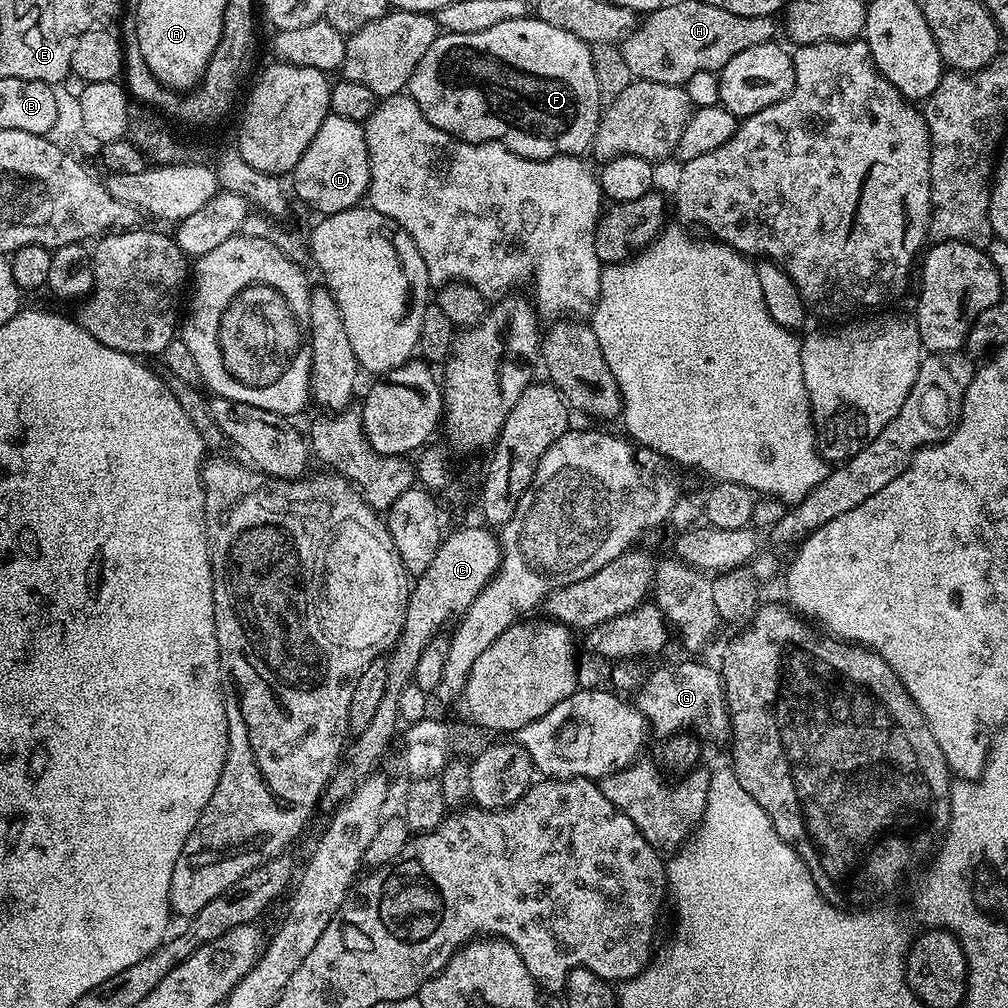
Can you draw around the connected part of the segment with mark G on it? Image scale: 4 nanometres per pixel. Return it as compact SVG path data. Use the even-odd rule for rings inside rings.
M688 658L685 664L676 664L673 668L658 668L654 672L649 671L643 684L635 693L634 705L648 721L651 731L667 738L673 733L691 729L696 736L708 740L727 741L732 734L732 723L728 717L728 707L724 697L724 679L715 667L708 664L695 664L695 659Z

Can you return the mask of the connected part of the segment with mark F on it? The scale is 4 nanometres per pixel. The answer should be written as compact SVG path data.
M529 14L511 20L510 22L498 22L498 26L490 26L490 30L482 30L478 34L454 34L444 32L437 35L435 42L422 54L422 62L414 70L414 74L408 79L407 95L426 114L426 118L438 130L449 132L460 140L468 140L472 144L481 144L487 140L497 140L504 144L514 154L525 156L531 160L548 160L551 156L575 156L589 151L593 138L596 137L596 127L600 121L602 101L598 82L594 78L594 62L592 61L592 49L583 40L574 38L574 34L566 34L566 30L558 30L558 26L550 26L550 22Z

